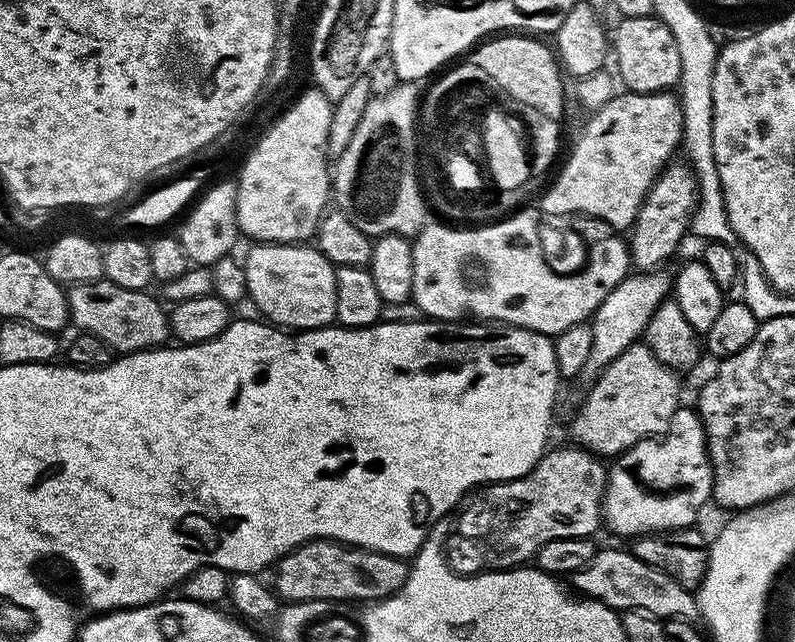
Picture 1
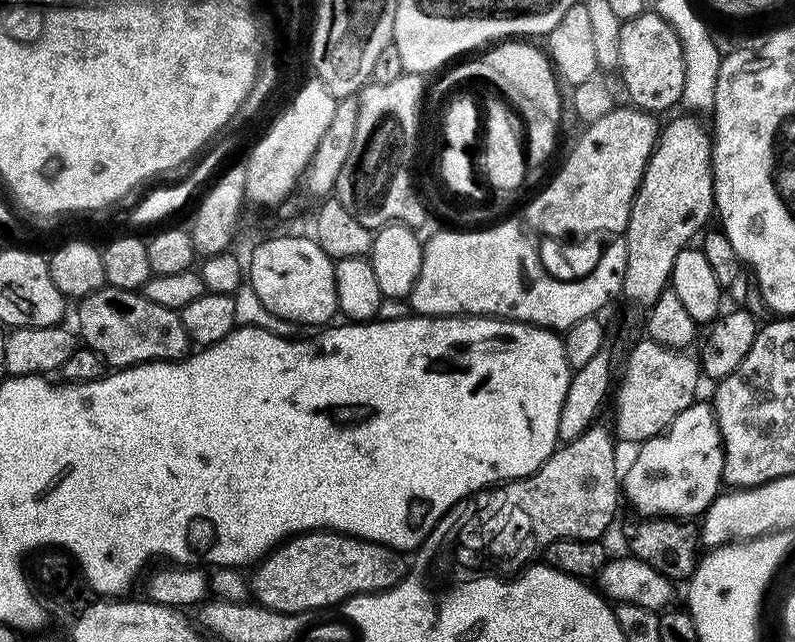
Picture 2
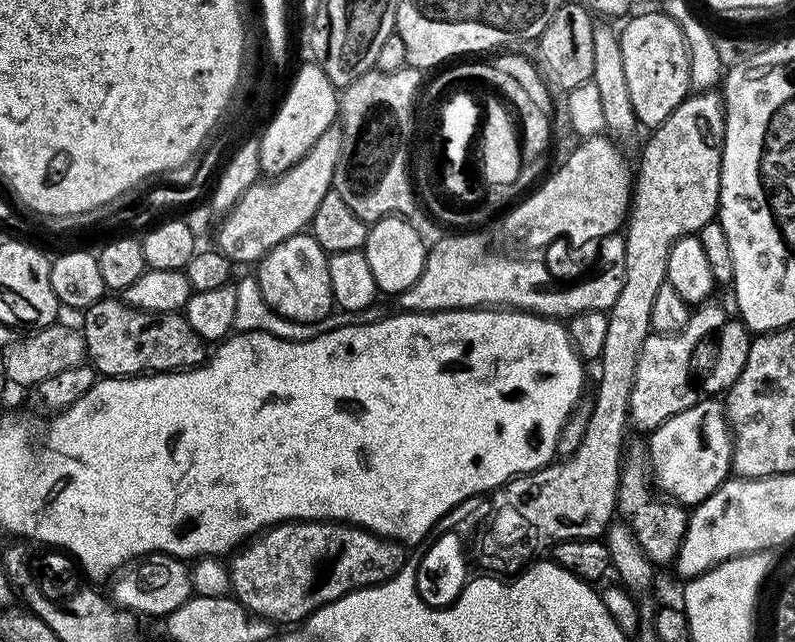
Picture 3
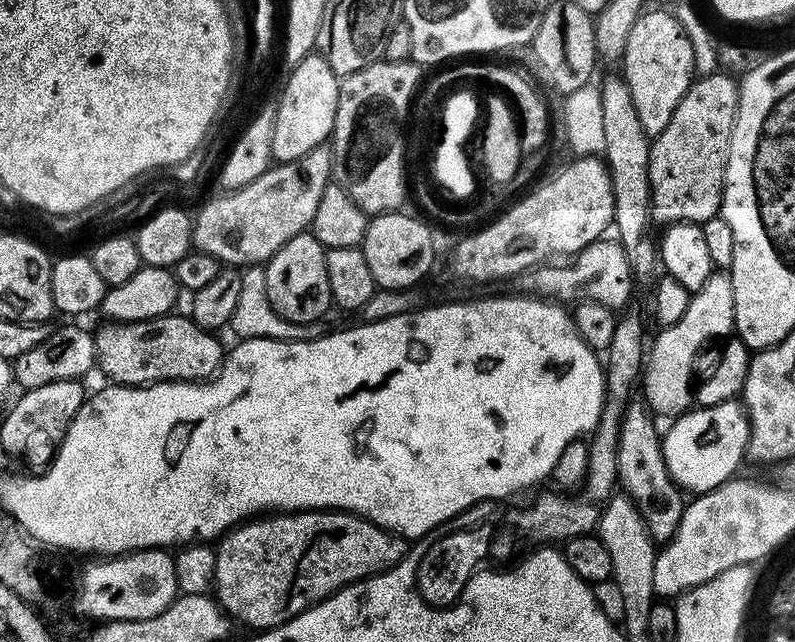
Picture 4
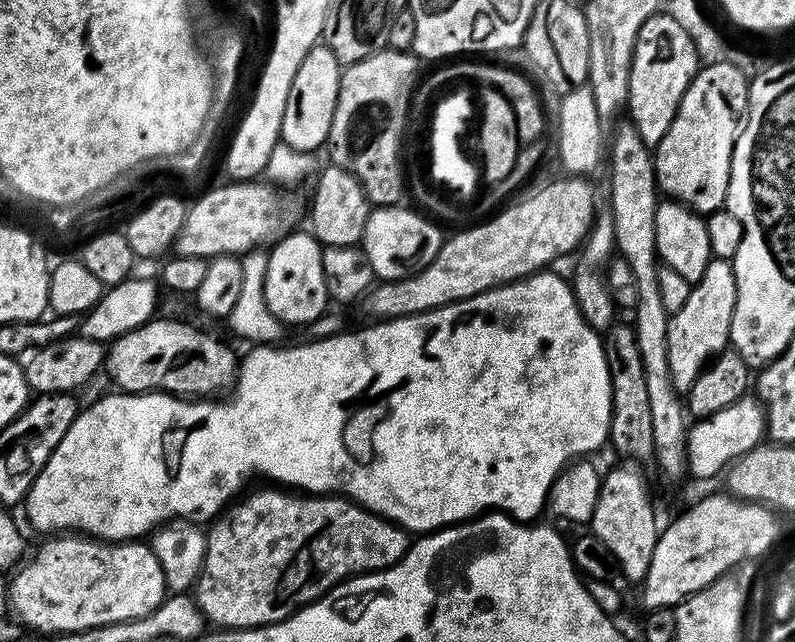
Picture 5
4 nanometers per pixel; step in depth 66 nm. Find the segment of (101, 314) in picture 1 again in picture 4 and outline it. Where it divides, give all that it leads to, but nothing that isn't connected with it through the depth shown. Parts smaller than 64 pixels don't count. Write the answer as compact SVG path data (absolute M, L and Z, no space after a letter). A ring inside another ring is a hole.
M167 314L152 317L144 321L104 322L100 329L95 329L96 338L96 368L109 376L113 385L126 384L143 386L160 384L163 380L194 380L207 381L220 371L226 355L225 345L220 345L219 335L213 334L207 328L198 326L191 315L176 316Z

